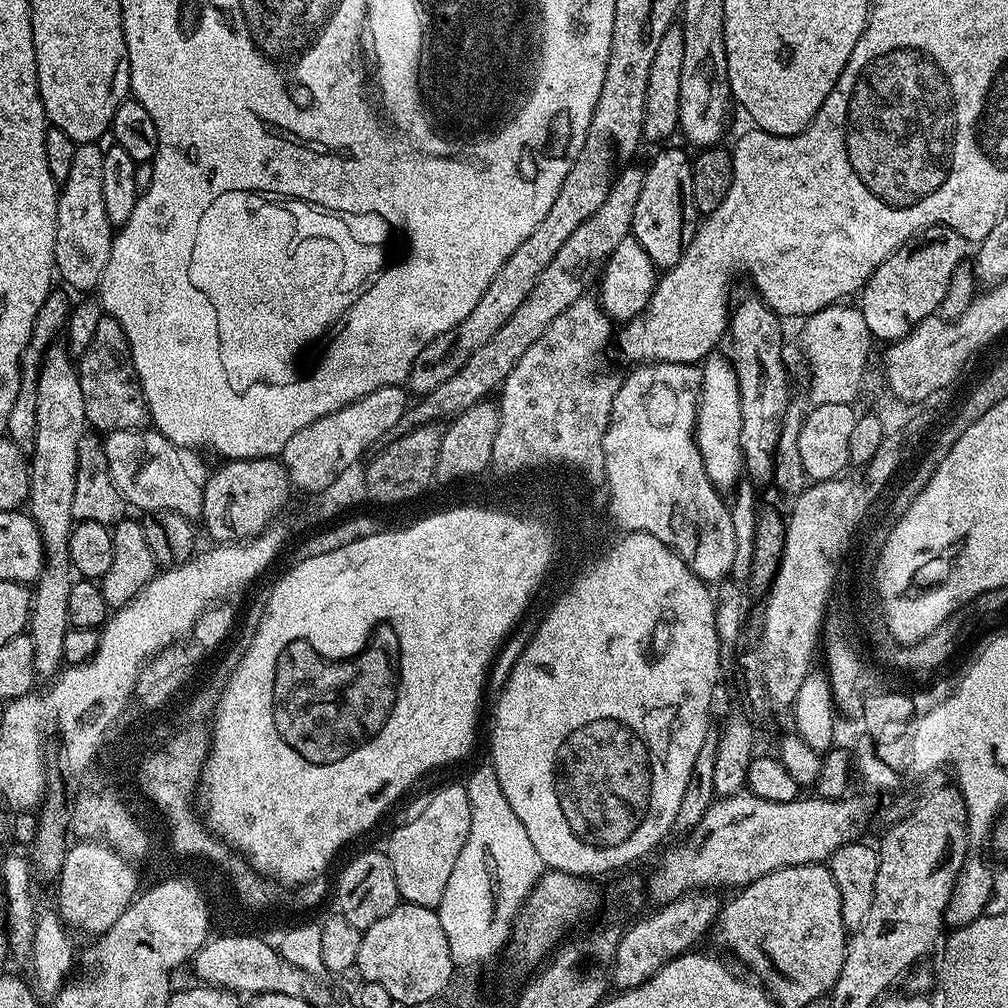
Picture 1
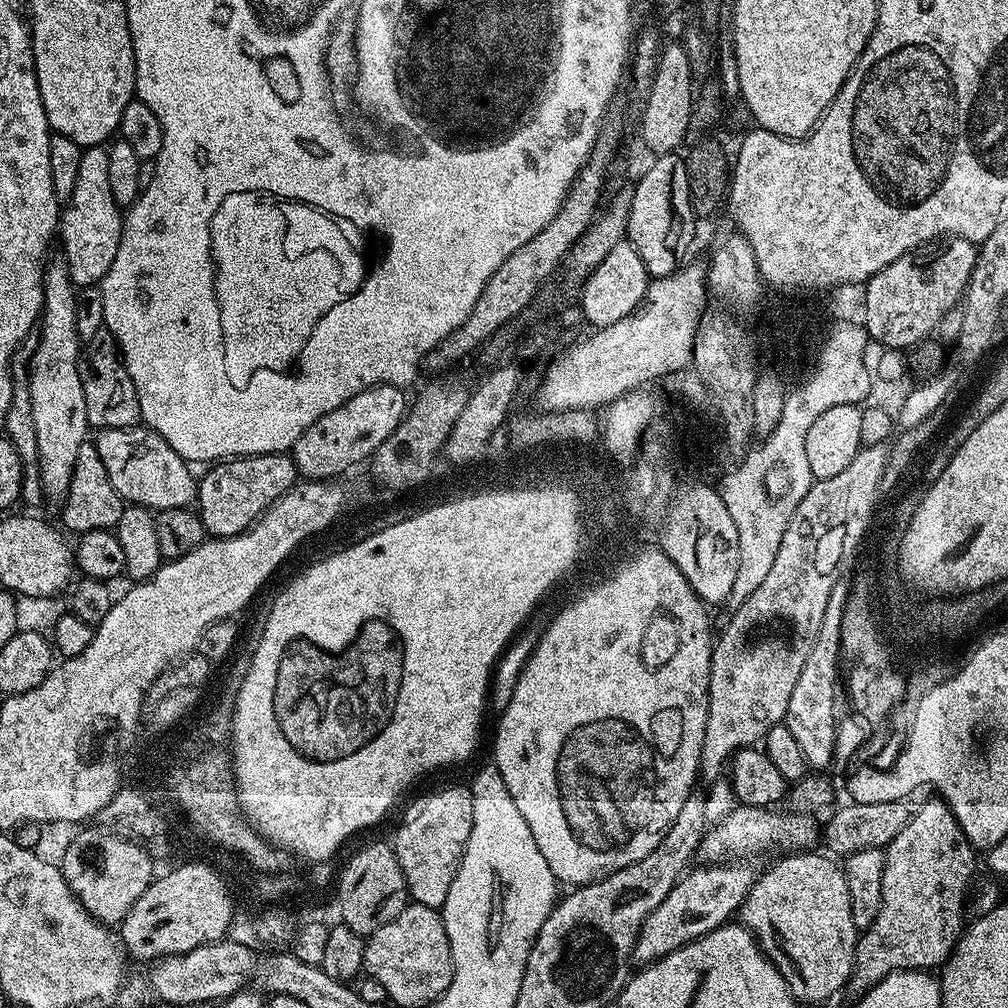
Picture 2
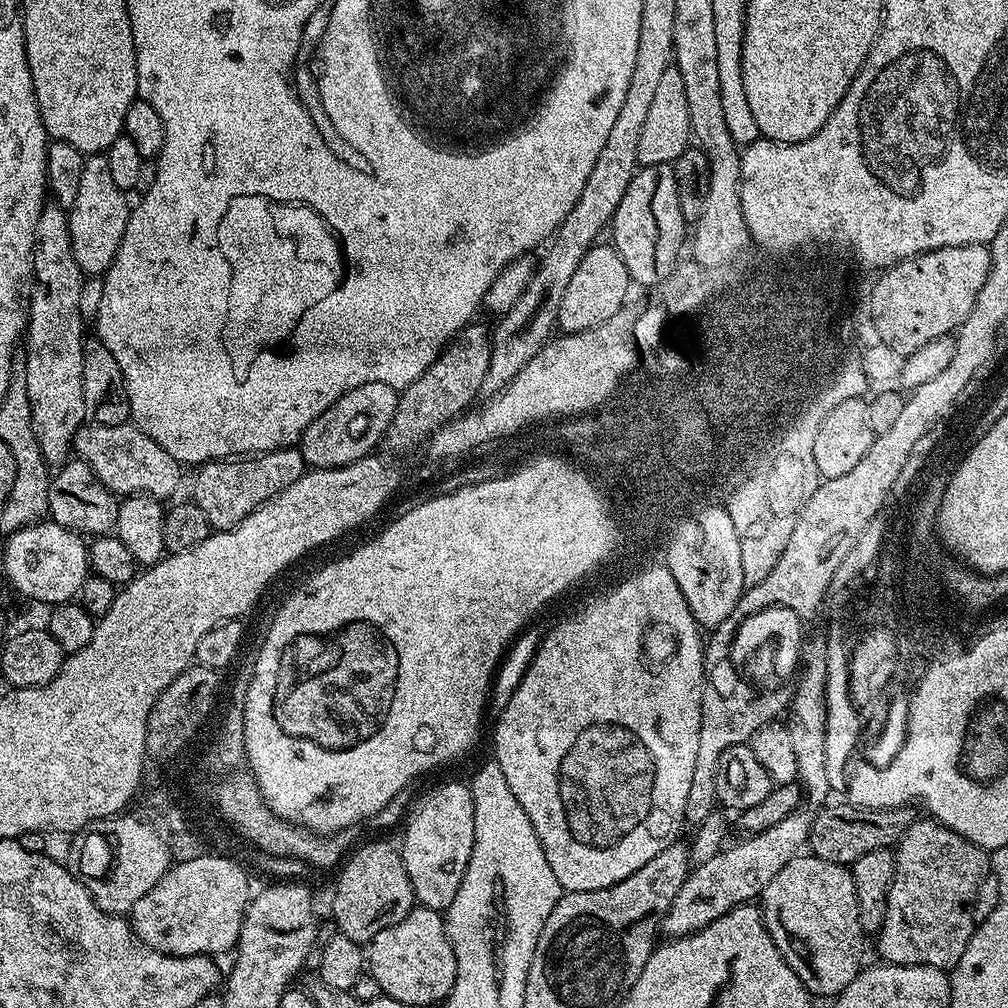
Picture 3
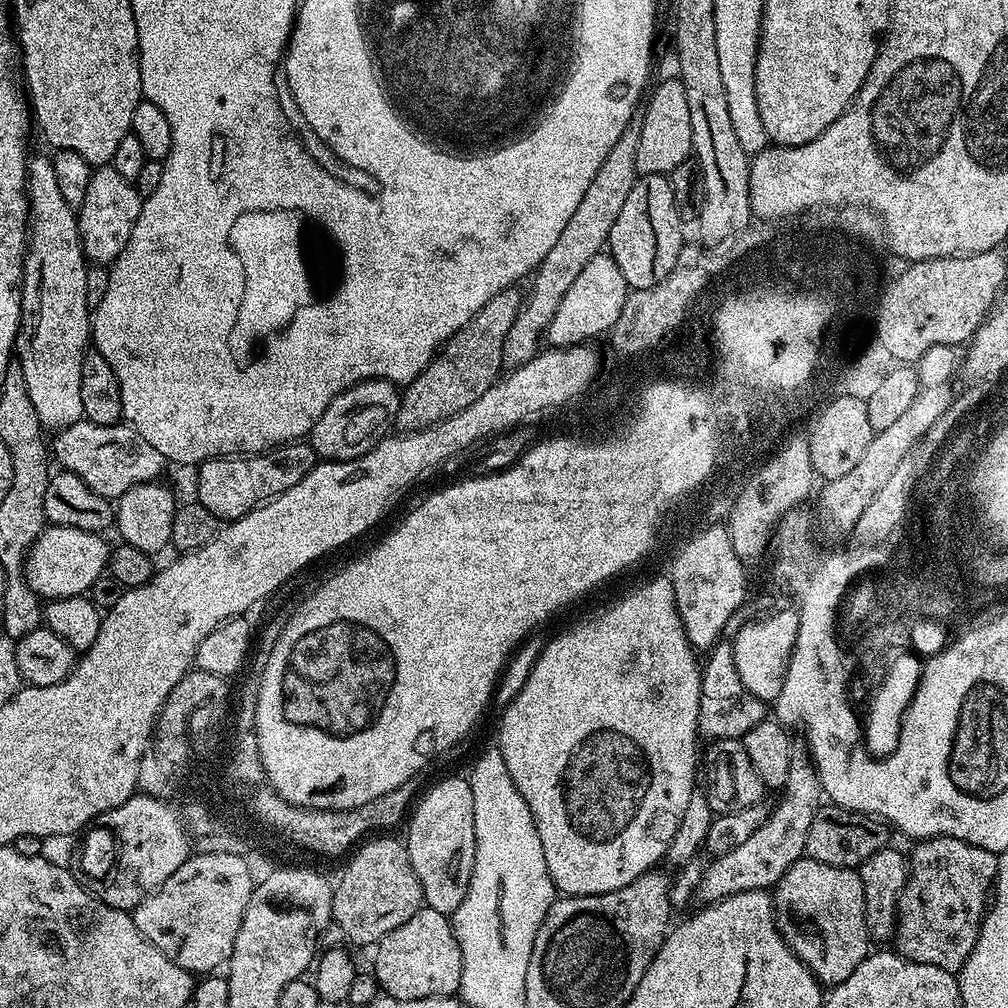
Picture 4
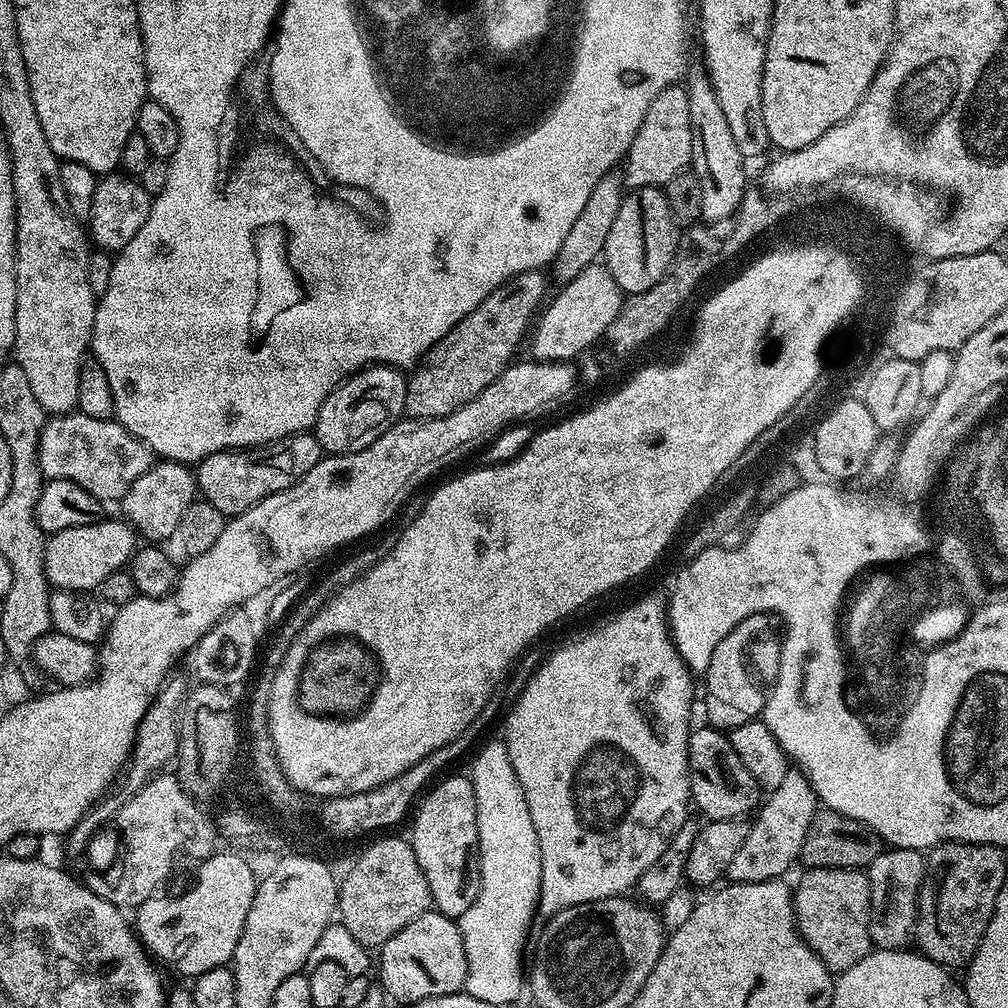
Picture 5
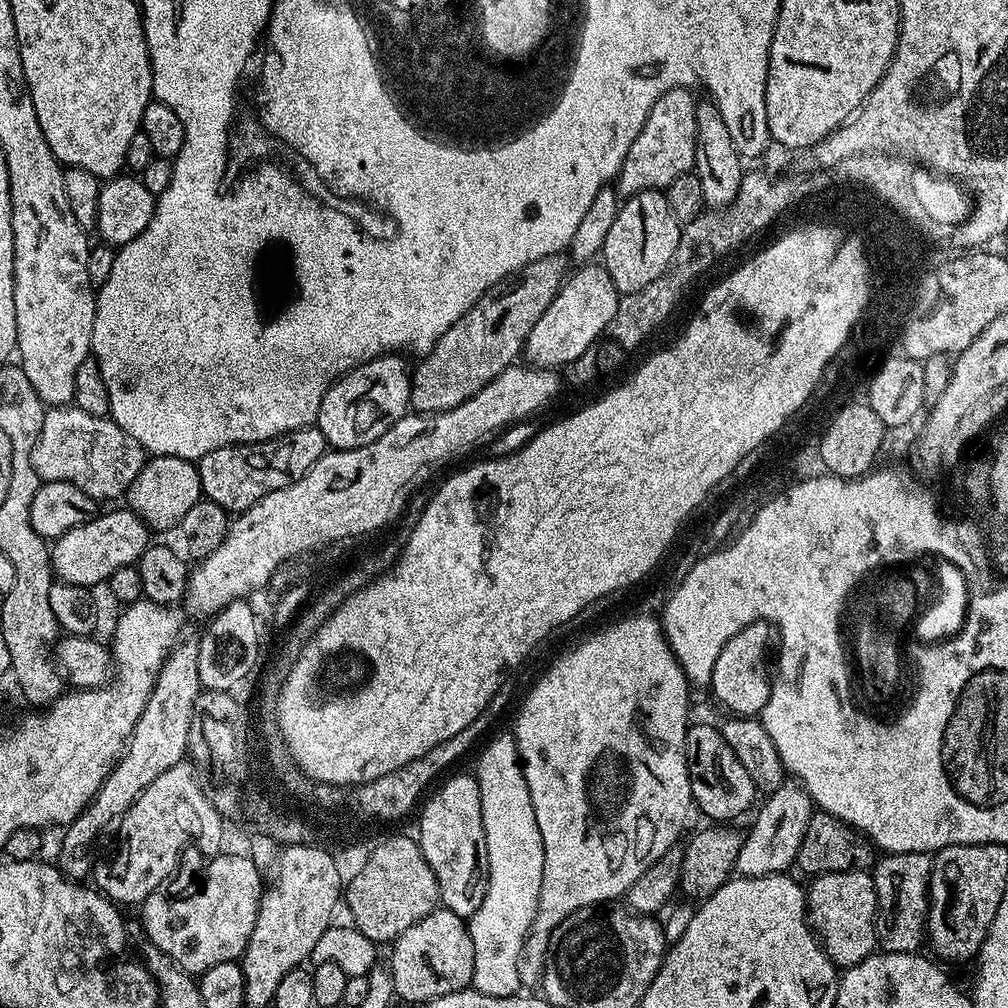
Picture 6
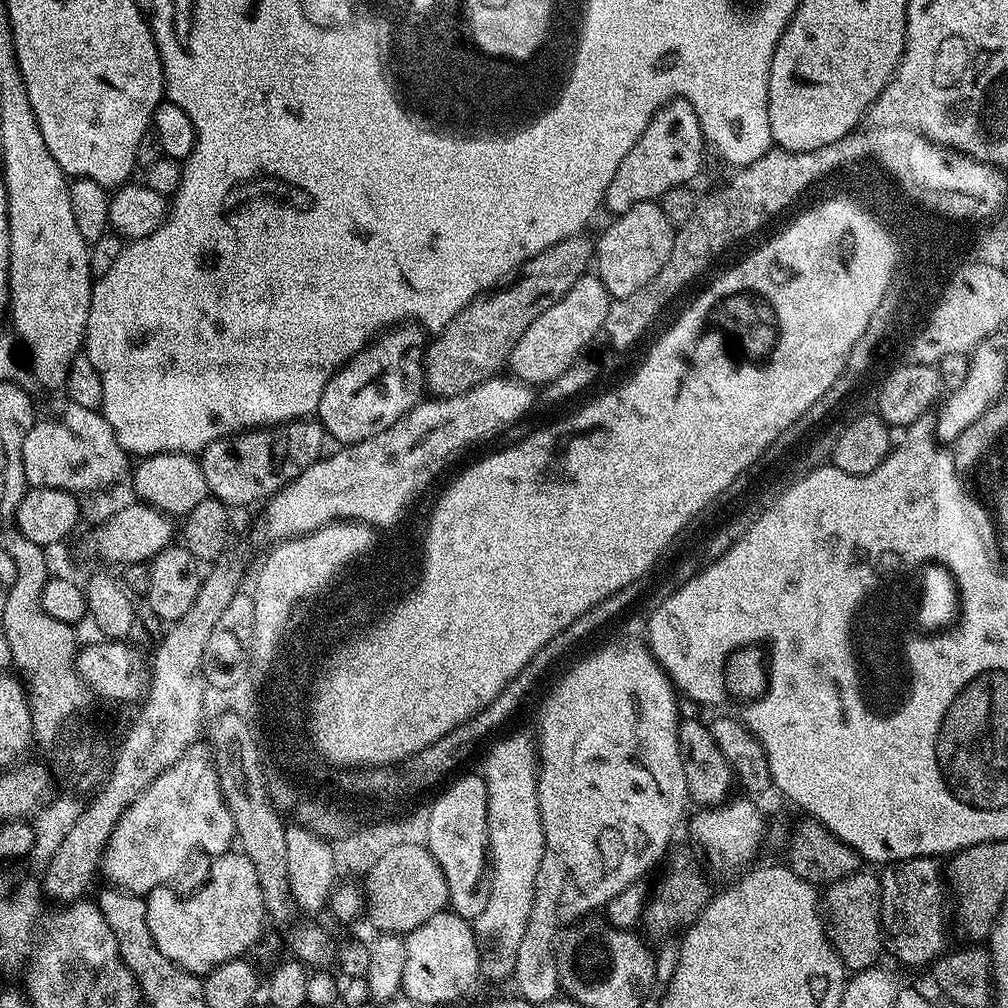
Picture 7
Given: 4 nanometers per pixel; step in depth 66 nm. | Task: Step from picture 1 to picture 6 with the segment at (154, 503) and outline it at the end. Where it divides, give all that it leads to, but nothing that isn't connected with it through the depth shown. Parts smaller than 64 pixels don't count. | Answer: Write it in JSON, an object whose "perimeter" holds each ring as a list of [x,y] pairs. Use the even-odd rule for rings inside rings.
{"perimeter":[[[52,406],[44,413],[42,434],[34,446],[32,461],[41,481],[57,480],[78,486],[97,502],[116,500],[127,493],[138,478],[146,453],[140,443],[130,438],[108,416],[86,414],[75,406]]]}

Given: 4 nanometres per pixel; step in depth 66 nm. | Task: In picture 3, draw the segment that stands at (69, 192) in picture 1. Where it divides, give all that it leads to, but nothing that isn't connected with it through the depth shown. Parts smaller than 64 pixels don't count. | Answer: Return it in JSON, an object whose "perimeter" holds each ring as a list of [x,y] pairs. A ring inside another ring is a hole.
{"perimeter":[[[89,155],[84,161],[82,182],[78,186],[78,198],[74,198],[74,206],[67,209],[68,233],[72,235],[74,262],[78,262],[85,277],[103,277],[118,254],[122,234],[126,234],[126,222],[130,211],[130,200],[128,204],[124,196],[127,196],[125,189],[120,188],[110,174],[107,155]]]}

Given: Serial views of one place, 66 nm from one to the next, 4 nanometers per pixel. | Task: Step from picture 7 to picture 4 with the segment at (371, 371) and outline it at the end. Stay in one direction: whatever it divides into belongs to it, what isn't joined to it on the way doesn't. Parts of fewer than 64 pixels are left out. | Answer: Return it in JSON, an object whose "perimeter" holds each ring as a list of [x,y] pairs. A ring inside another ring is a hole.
{"perimeter":[[[364,380],[334,397],[310,433],[310,443],[317,457],[327,462],[353,460],[366,454],[393,427],[400,395],[397,385],[389,380]]]}

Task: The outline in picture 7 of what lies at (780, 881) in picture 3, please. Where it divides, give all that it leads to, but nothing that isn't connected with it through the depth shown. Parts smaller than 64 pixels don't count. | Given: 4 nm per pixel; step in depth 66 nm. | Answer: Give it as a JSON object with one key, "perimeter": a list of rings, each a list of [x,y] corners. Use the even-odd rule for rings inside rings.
{"perimeter":[[[861,870],[842,878],[836,884],[827,885],[828,900],[826,896],[826,927],[830,933],[832,945],[840,955],[840,961],[844,963],[845,969],[853,973],[861,972],[867,968],[875,968],[881,963],[880,951],[886,948],[886,933],[884,925],[880,922],[880,876],[871,876],[867,870]]]}

